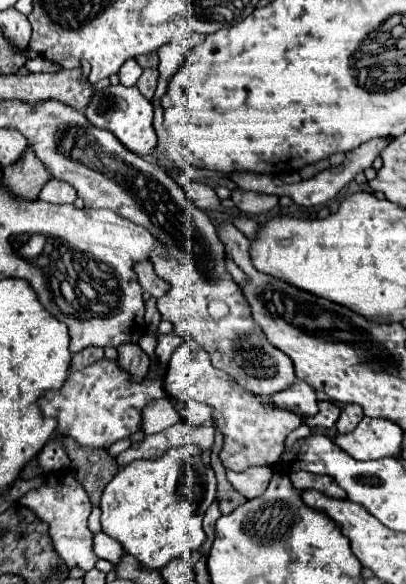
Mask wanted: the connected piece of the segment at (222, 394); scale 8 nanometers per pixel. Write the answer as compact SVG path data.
M183 341L171 355L163 383L167 397L213 407L213 427L223 433L223 447L219 457L223 467L231 471L245 471L255 465L275 465L285 449L287 435L303 423L303 417L297 417L297 413L289 413L287 409L273 409L273 405L265 405L259 395L249 391L245 393L245 389L241 389L233 377L211 365L207 351L201 349L195 341Z

